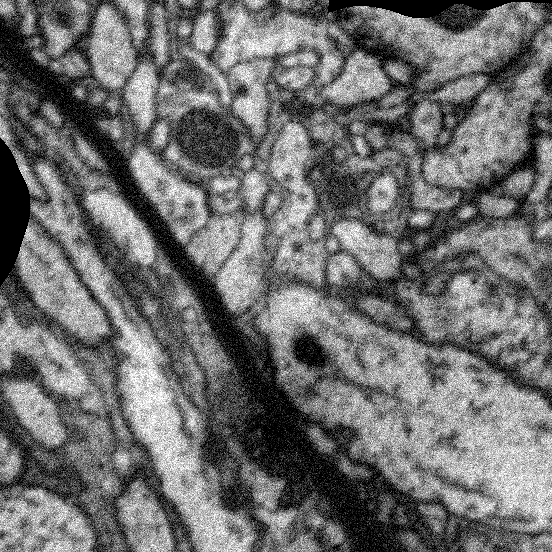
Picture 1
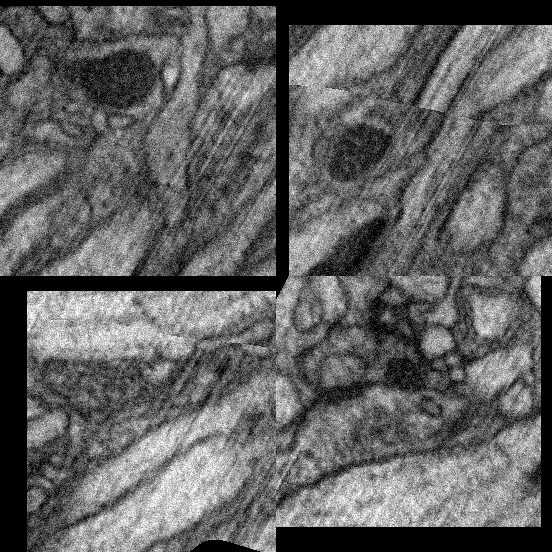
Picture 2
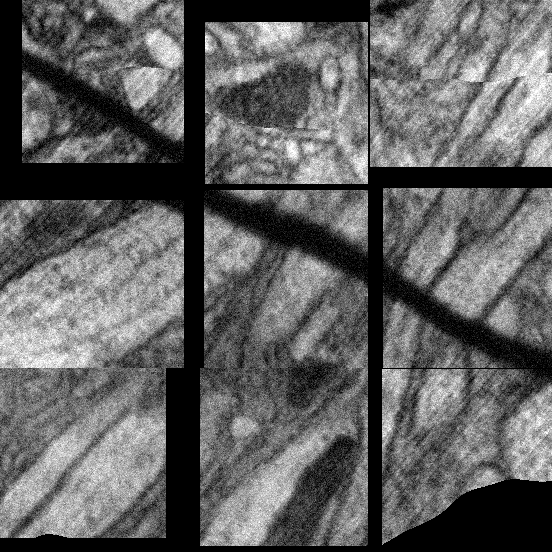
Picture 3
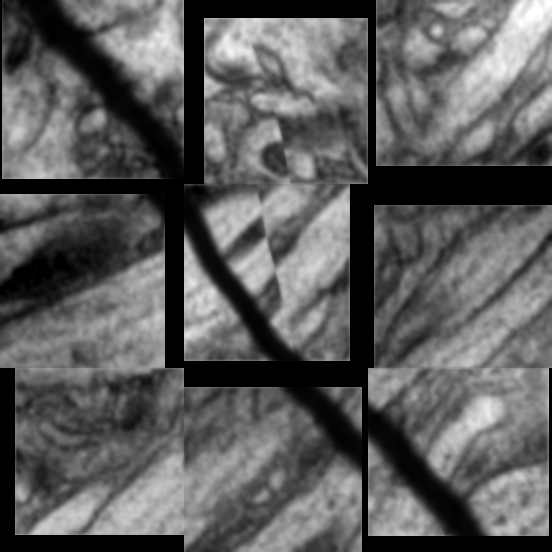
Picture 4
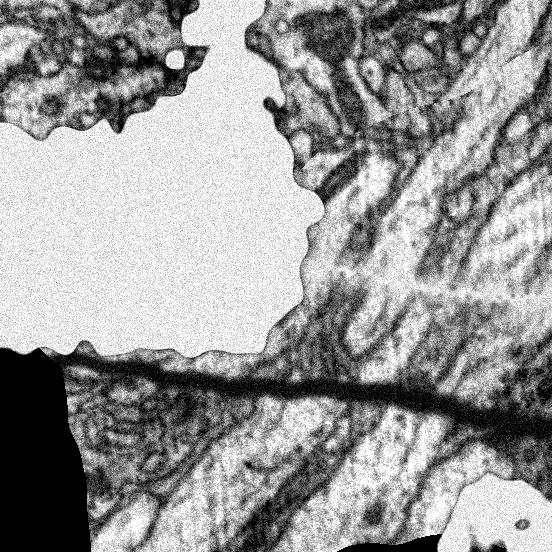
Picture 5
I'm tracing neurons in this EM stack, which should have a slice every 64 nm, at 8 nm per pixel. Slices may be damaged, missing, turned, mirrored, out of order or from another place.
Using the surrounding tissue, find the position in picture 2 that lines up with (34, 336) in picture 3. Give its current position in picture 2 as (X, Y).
(98, 302)

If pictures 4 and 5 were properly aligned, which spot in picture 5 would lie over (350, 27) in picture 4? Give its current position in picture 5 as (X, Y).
(334, 3)

